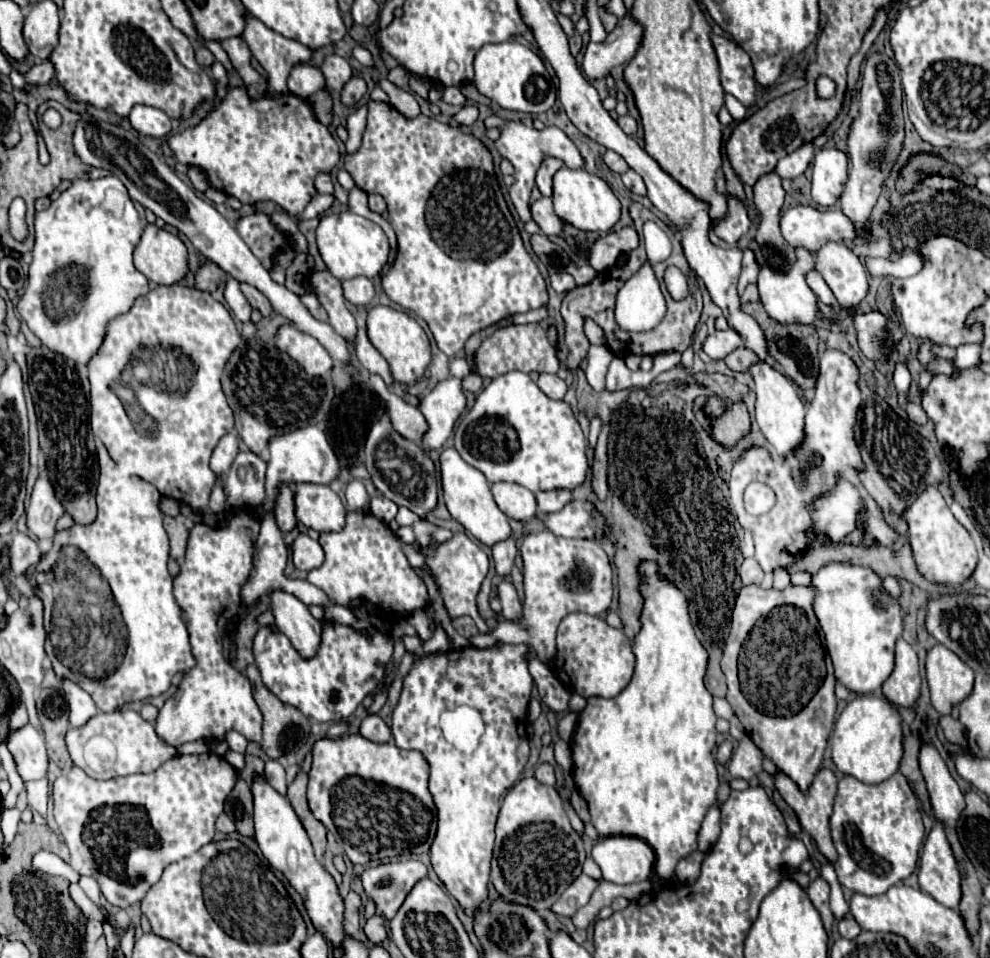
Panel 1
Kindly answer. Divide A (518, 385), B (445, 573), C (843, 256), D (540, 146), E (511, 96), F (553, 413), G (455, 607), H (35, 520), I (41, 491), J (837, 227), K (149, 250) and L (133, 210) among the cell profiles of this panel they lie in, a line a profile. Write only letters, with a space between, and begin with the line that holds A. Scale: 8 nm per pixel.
A F
B G
C
D
E
H I
J
K
L

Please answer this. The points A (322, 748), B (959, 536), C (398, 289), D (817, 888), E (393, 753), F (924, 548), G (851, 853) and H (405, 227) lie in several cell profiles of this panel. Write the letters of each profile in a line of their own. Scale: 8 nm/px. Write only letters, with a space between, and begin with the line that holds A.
A E
B F
C H
D
G

